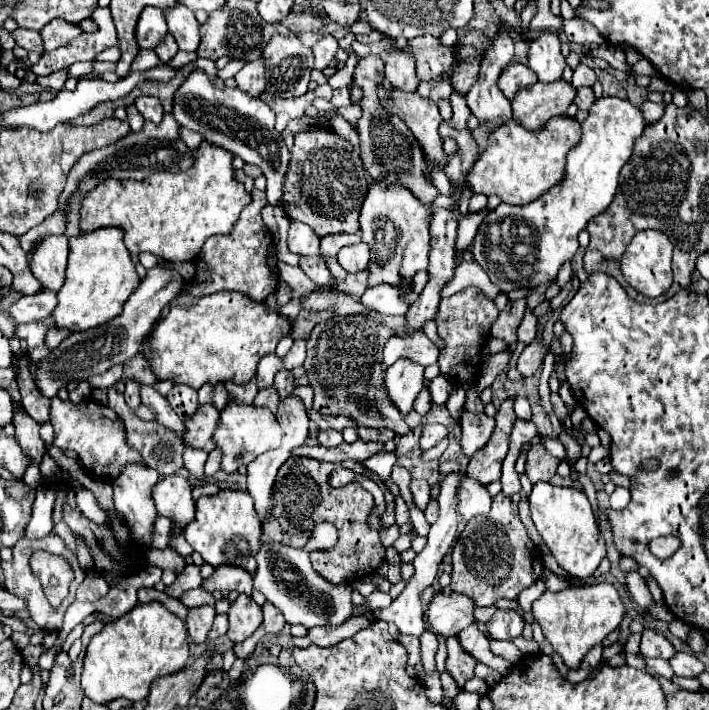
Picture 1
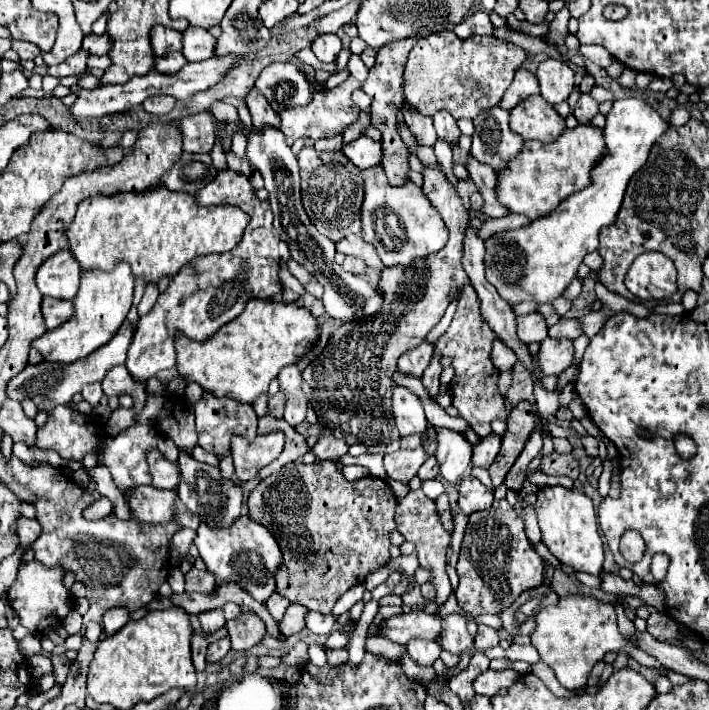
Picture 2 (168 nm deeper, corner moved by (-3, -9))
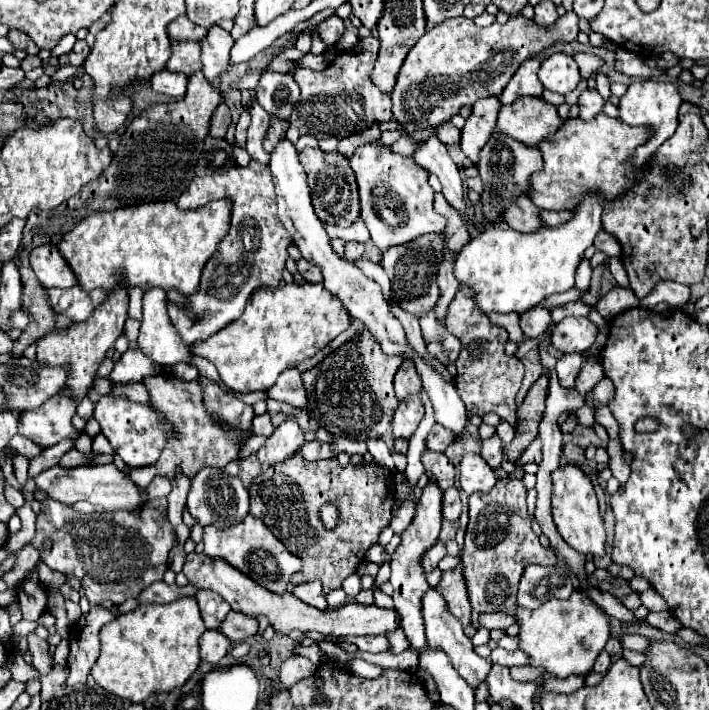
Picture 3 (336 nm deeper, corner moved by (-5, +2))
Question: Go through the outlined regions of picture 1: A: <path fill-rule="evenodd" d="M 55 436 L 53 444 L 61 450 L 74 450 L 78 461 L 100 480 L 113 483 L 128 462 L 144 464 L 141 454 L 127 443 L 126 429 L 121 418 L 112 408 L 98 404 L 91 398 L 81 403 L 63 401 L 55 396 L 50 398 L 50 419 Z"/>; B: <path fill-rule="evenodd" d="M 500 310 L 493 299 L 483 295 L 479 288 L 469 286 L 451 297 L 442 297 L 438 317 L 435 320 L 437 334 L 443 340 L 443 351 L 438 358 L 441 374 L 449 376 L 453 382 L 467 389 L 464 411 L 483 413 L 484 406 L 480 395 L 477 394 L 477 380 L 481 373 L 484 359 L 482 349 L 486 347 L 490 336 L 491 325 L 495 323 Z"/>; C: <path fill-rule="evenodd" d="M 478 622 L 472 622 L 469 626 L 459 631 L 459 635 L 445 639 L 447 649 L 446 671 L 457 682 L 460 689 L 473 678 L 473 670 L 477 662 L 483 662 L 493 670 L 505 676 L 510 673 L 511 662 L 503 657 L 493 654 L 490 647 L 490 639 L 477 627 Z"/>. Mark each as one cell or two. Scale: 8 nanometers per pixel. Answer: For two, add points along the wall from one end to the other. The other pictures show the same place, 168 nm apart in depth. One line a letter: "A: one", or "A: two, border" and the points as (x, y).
A: one
B: one
C: two, border (458, 635), (460, 645), (478, 661)

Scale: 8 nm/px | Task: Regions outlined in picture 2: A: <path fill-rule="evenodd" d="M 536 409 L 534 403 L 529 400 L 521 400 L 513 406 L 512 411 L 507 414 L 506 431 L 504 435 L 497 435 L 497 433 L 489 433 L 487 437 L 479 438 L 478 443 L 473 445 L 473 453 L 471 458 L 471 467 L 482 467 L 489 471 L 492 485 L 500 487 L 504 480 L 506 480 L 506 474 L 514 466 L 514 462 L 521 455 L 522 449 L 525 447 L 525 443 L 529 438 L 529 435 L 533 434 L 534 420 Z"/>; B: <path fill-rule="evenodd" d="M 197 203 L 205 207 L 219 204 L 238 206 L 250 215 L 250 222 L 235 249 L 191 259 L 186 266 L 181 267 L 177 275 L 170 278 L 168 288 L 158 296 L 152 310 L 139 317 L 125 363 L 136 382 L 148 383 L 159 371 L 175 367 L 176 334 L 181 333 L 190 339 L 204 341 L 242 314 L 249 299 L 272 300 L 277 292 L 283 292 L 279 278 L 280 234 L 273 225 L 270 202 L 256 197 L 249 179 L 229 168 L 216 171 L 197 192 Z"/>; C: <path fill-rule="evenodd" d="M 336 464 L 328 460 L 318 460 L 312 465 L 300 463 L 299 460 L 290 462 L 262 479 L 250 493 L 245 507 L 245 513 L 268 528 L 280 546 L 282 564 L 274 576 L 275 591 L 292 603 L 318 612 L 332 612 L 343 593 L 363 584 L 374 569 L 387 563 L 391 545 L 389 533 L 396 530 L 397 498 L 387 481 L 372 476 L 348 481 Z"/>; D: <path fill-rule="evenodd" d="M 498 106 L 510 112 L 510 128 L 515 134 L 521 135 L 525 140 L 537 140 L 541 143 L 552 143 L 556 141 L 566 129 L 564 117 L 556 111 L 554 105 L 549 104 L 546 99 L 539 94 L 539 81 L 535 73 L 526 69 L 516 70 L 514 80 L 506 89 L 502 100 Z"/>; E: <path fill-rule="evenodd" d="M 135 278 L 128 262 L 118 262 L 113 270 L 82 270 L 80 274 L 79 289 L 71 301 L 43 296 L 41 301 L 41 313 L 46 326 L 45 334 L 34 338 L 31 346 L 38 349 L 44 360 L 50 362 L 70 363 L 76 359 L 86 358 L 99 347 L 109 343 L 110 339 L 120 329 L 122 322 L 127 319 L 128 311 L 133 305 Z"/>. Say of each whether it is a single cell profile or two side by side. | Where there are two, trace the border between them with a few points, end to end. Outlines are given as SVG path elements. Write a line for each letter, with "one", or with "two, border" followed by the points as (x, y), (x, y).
A: two, border (501, 435), (499, 450), (488, 469)
B: one
C: one
D: two, border (538, 94), (529, 95), (508, 111)
E: two, border (71, 301), (72, 314), (60, 325), (47, 330)

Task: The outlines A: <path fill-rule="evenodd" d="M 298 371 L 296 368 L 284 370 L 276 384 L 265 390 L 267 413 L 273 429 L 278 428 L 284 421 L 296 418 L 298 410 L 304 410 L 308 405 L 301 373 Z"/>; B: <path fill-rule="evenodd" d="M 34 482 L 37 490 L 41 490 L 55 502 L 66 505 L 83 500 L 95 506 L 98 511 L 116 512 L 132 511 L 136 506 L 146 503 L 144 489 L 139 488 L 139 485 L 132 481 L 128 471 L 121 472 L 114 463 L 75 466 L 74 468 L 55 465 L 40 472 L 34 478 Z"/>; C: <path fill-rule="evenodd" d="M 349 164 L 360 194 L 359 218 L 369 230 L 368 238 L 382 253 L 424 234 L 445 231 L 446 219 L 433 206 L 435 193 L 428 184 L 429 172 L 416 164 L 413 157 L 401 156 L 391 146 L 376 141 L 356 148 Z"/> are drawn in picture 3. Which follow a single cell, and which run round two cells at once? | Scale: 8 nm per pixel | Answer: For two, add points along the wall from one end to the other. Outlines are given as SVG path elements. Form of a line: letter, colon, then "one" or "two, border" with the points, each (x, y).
A: two, border (266, 400), (271, 398), (284, 401), (298, 409)
B: one
C: one

